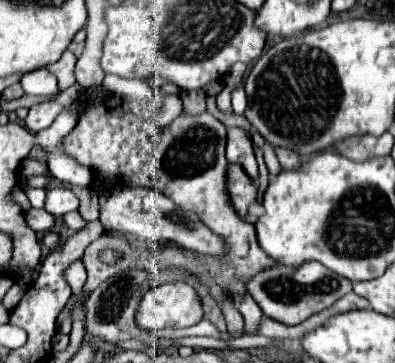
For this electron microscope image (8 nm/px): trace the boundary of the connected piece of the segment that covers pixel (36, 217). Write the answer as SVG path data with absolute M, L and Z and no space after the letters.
M30 209L26 213L26 223L36 231L36 233L46 233L46 231L52 231L56 221L50 213L46 213L44 209Z

